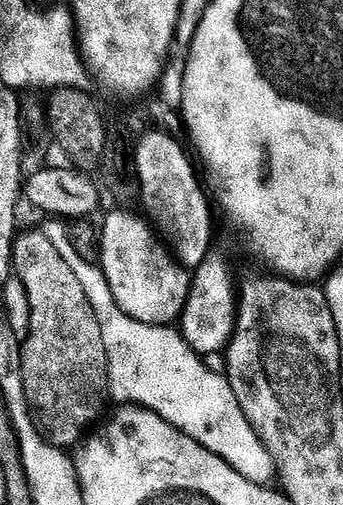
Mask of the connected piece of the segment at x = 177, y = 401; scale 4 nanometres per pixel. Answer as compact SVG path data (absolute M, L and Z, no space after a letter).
M96 265L81 270L85 286L89 286L87 300L97 317L107 363L107 390L121 401L151 412L159 412L175 428L184 426L209 426L213 430L213 455L231 465L237 454L266 454L268 449L253 431L237 402L235 392L229 387L224 373L212 370L188 345L184 337L169 326L143 326L126 320L125 313L117 307L105 275Z

